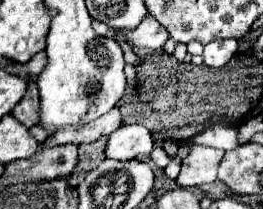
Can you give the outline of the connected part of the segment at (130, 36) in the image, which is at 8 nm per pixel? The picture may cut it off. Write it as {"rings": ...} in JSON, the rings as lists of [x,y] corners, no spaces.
{"rings":[[[146,16],[144,22],[134,30],[134,32],[120,32],[126,42],[130,42],[132,46],[140,46],[140,48],[152,48],[158,50],[166,44],[166,40],[170,38],[170,34],[166,32],[166,28],[162,24],[158,24],[152,16]]]}

